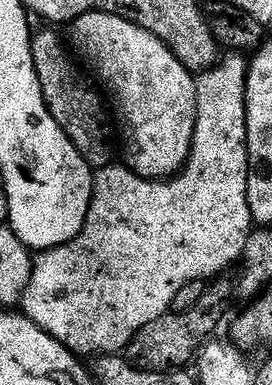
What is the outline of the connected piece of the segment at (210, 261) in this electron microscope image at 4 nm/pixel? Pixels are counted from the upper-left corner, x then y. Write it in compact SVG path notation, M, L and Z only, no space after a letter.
M228 53L217 62L215 67L201 71L195 76L196 81L196 132L192 138L194 150L188 157L188 163L179 175L173 175L166 180L144 179L136 175L127 165L111 165L95 172L92 181L92 200L84 227L69 243L63 243L61 247L52 247L49 251L39 252L35 256L32 265L32 281L26 285L22 298L22 313L30 321L34 321L36 327L41 327L50 337L54 337L67 351L71 351L77 357L92 355L115 355L123 352L128 342L150 321L158 321L158 317L169 314L172 311L174 297L181 289L191 283L204 283L223 276L228 266L241 262L246 241L253 226L250 209L247 207L247 177L249 173L248 149L247 149L247 121L245 119L245 74L246 59L240 53Z

